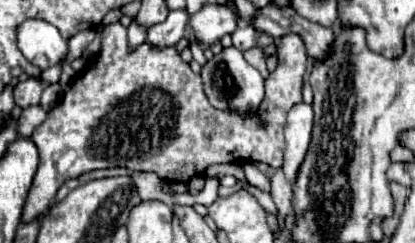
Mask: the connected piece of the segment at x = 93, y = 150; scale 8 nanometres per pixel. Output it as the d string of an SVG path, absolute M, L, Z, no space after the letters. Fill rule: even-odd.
M121 22L109 24L101 32L101 50L97 58L71 82L69 90L63 92L55 108L47 112L47 118L31 134L31 142L39 150L39 168L25 200L23 222L29 218L41 216L55 192L69 178L79 178L85 172L97 168L115 168L125 166L133 172L155 172L165 182L189 182L195 176L203 176L211 164L237 164L237 162L265 162L273 168L283 164L283 126L285 116L293 104L301 102L301 86L307 68L305 44L297 34L287 34L275 40L277 68L265 78L265 98L259 104L257 112L239 114L225 112L215 106L205 96L203 80L195 74L187 62L183 62L175 46L157 48L149 42L143 42L135 50L129 50L127 28Z

